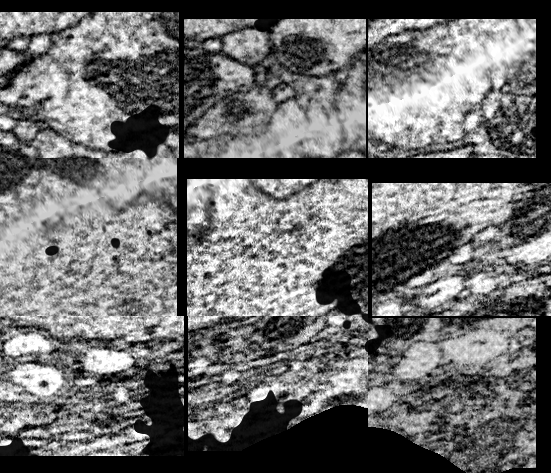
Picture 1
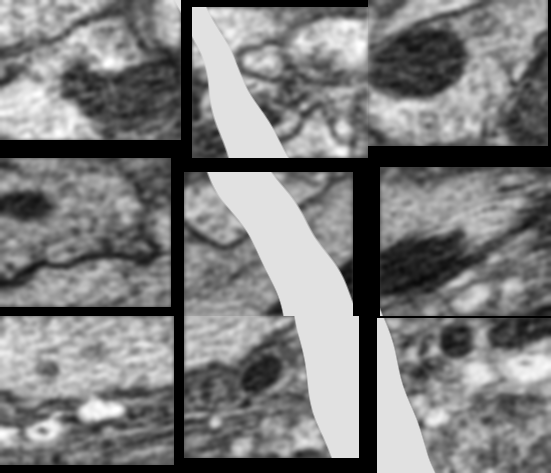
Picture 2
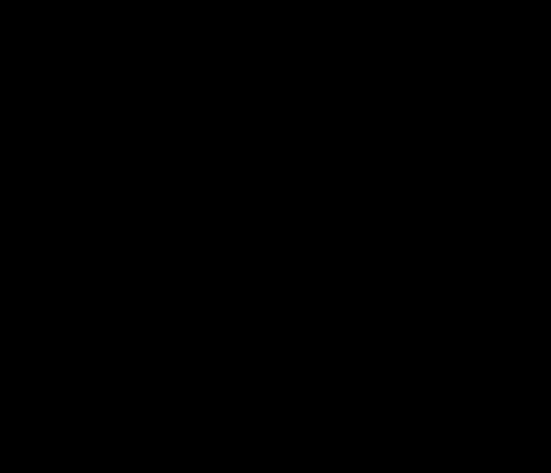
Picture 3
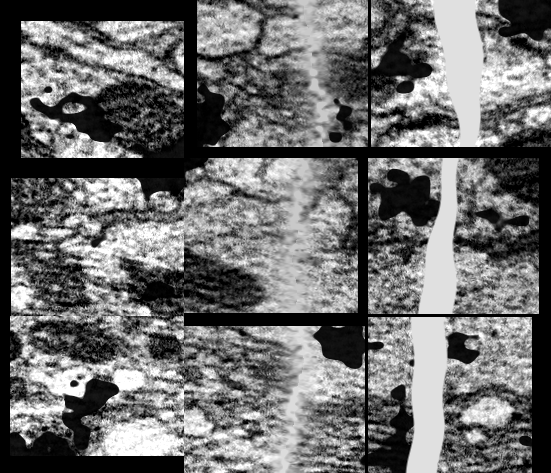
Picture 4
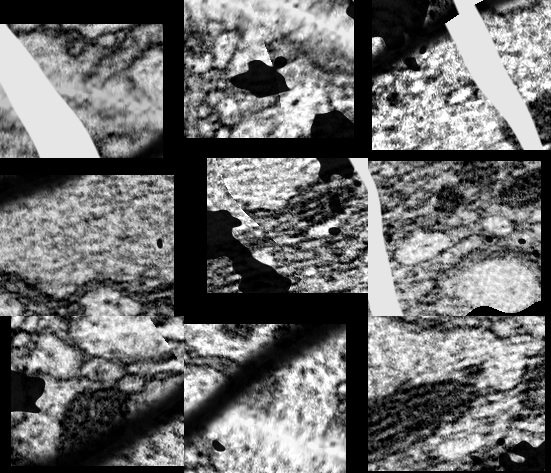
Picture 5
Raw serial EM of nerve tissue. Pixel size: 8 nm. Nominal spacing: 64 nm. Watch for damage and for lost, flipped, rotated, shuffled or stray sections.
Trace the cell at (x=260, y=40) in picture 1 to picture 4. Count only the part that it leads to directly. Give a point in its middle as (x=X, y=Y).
(x=282, y=34)

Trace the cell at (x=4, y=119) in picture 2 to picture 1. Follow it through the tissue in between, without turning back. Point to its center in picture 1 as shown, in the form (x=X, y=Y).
(x=119, y=73)

